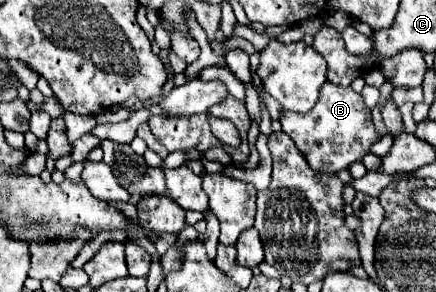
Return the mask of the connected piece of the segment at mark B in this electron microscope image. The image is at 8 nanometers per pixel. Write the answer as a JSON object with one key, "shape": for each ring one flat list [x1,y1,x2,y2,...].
{"shape":[[325,83,319,93,319,101,309,113,293,113,293,111,281,111,281,127,283,131,295,141,297,149,307,157,309,165,315,171,341,171,347,169,349,163,361,161,367,153,369,147,381,139,379,131,373,125,371,111,363,103,363,97,355,93,351,87,341,87,335,83]]}

